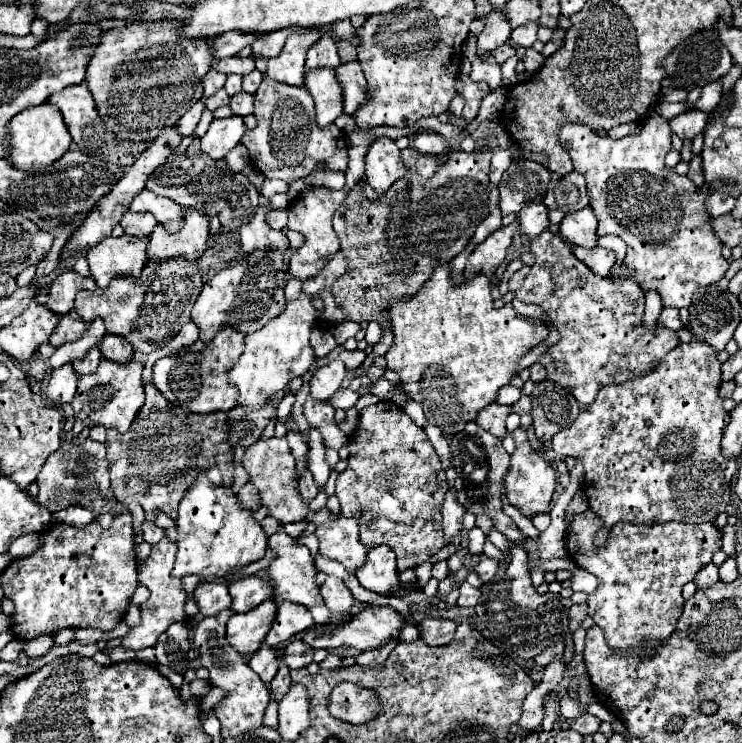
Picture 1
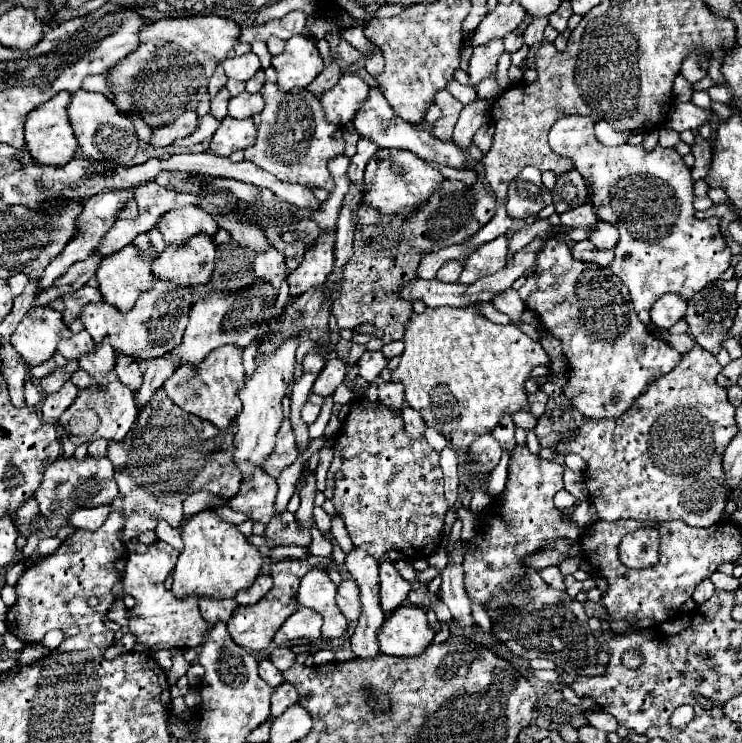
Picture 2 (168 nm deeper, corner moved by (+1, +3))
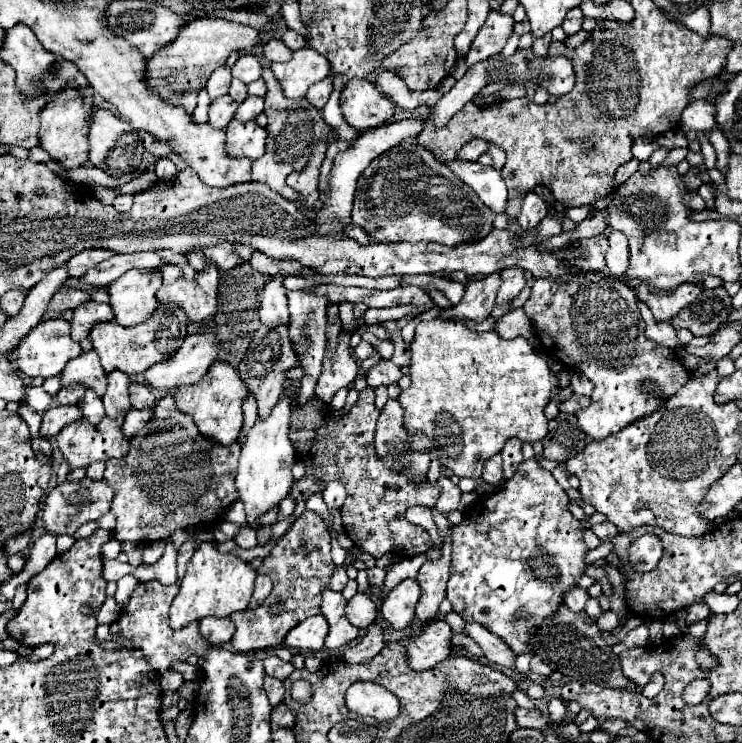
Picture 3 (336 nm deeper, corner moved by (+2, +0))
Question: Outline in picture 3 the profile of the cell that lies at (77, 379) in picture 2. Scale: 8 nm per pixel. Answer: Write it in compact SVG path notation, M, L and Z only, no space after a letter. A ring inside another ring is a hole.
M85 390L85 398L81 402L81 412L91 424L99 424L99 420L105 416L105 408L101 398L93 390Z

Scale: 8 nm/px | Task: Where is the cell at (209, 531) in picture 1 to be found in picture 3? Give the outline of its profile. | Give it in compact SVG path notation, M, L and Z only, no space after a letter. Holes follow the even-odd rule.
M201 542L191 562L187 564L187 574L181 580L179 594L173 598L169 612L171 628L179 630L189 622L201 620L205 616L229 616L233 612L245 610L253 594L255 578L257 572L247 562L243 562L231 552L219 552L217 542Z

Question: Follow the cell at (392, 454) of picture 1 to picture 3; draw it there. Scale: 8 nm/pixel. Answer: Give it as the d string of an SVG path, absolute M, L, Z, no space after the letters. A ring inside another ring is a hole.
M365 388L359 394L359 400L355 402L355 406L349 410L349 414L345 414L343 418L337 418L339 412L329 412L327 404L321 404L315 396L301 406L299 410L295 408L295 400L293 400L293 412L291 412L291 430L289 430L289 438L299 454L299 458L303 458L305 462L305 475L291 486L291 496L295 500L306 501L313 492L321 490L325 482L329 480L339 480L345 484L347 488L347 500L341 506L341 518L343 518L343 526L347 536L353 540L353 544L357 548L361 548L363 552L371 554L373 558L381 558L383 554L391 552L397 554L401 558L413 558L419 554L425 554L431 548L431 538L427 534L427 530L423 530L421 526L415 526L411 522L405 520L405 510L409 506L435 506L439 494L441 494L441 486L439 482L413 482L409 480L403 472L395 472L391 468L385 466L385 462L375 454L375 444L373 444L373 436L375 436L377 418L379 418L380 410L375 408L373 404L373 388Z

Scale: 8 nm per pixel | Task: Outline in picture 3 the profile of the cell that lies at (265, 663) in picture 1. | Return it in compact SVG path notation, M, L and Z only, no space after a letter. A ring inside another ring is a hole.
M265 676L265 692L267 692L267 698L269 698L271 706L277 706L283 700L283 694L285 694L283 682L277 680L277 678Z

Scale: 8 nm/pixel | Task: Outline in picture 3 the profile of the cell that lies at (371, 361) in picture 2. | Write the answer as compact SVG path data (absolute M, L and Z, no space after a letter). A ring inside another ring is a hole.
M379 360L377 364L371 366L371 370L369 370L367 376L365 376L365 380L367 380L367 384L369 384L371 388L399 382L399 378L401 378L401 370L399 370L399 366L395 366L391 360Z

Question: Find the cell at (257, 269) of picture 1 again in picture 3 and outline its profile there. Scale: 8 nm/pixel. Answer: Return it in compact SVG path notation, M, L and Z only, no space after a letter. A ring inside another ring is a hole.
M209 332L189 334L181 348L165 362L151 366L143 378L147 384L161 388L165 392L183 386L195 384L205 376L205 370L215 362L221 352L221 342Z

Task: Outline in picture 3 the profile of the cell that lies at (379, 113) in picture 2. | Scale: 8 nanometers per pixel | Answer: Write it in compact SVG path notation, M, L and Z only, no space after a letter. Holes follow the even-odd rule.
M453 158L445 164L459 180L463 180L477 192L477 196L483 200L487 208L491 208L497 214L505 212L507 186L495 168L481 166L479 162L463 162L459 158Z

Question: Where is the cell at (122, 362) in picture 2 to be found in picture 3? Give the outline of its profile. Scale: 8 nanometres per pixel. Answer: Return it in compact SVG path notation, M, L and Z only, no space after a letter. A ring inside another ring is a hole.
M131 382L129 386L129 400L133 408L149 408L155 406L157 400L163 396L165 392L155 390L151 386L145 386L143 382Z

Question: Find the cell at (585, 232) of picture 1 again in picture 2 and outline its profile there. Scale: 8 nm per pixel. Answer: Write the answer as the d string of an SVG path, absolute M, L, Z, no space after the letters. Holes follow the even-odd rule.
M600 221L594 229L592 229L592 237L590 241L598 247L598 249L614 249L618 243L618 229Z

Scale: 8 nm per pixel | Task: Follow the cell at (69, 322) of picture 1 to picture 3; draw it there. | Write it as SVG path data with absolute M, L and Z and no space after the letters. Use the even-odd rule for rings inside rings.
M95 350L81 352L79 358L73 358L71 362L67 362L63 370L63 386L73 382L81 382L83 386L93 388L97 396L103 396L107 388L107 376L99 364L99 356L95 354Z

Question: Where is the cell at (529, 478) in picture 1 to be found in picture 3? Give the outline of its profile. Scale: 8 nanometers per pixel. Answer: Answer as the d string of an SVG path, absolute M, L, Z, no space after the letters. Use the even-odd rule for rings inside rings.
M525 460L519 464L511 480L483 500L483 514L479 516L479 502L475 504L475 526L471 532L471 508L459 526L453 526L453 556L451 578L447 584L447 598L453 610L465 620L483 624L489 632L503 638L513 652L531 652L527 646L527 634L535 630L547 616L551 616L563 602L563 594L577 584L577 578L585 570L583 556L589 550L583 542L583 526L567 510L569 496L537 460Z

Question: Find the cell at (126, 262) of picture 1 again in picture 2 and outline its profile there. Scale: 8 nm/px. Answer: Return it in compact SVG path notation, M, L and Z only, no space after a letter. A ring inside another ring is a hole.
M126 245L122 251L104 257L100 269L96 271L96 279L100 285L98 289L102 291L104 301L114 305L118 311L130 311L136 305L140 293L148 291L154 281L152 261L154 257L150 255L150 251L140 251L136 245Z

